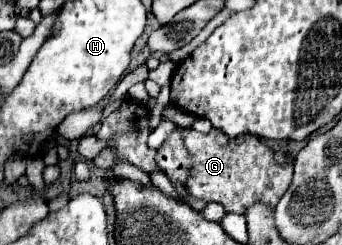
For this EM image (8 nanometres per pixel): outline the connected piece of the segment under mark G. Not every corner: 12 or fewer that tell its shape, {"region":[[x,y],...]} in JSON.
{"region":[[180,128],[186,190],[246,214],[292,182],[262,138]]}

